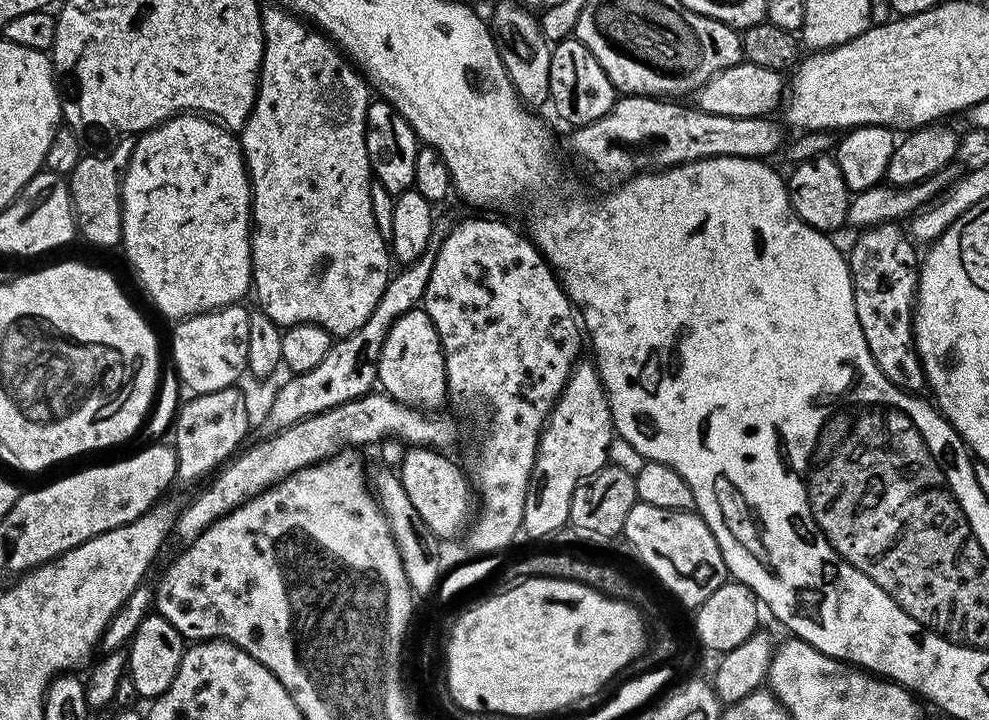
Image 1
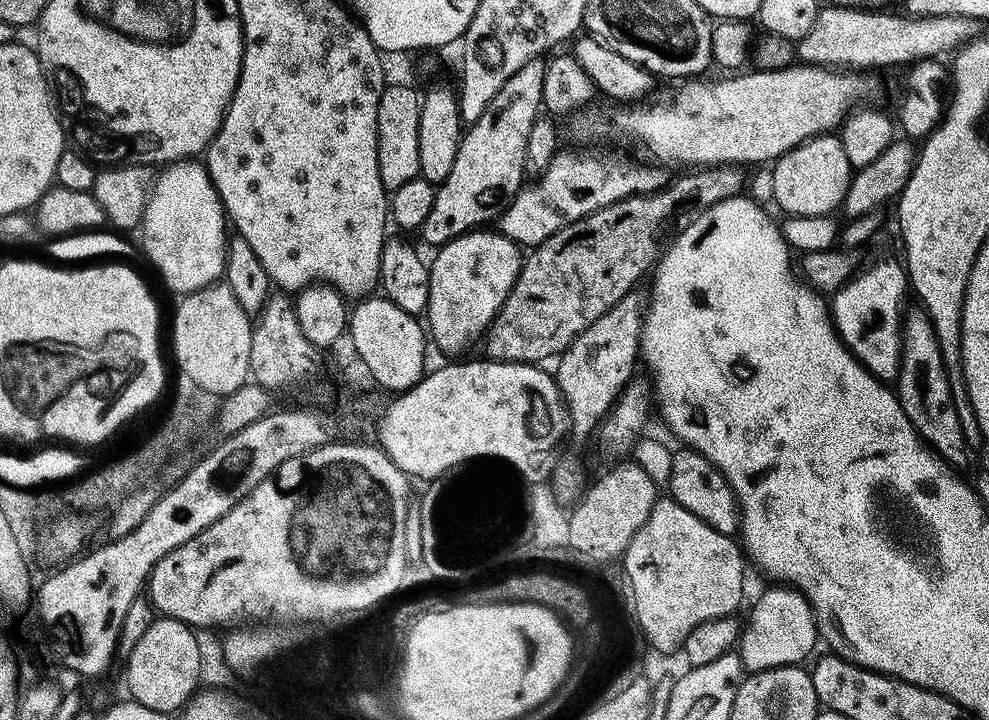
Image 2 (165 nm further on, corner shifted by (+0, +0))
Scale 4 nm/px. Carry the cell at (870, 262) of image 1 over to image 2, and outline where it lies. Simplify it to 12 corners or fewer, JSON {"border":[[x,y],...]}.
{"border":[[927,312],[902,324],[894,391],[914,430],[964,470],[970,449]]}

